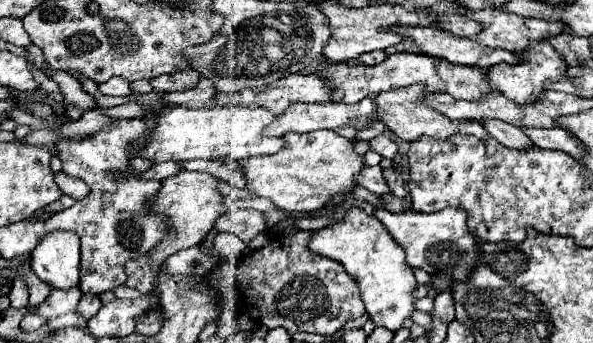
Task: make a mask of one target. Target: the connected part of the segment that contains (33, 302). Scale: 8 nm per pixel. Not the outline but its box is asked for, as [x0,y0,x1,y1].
[26,269,52,309]

